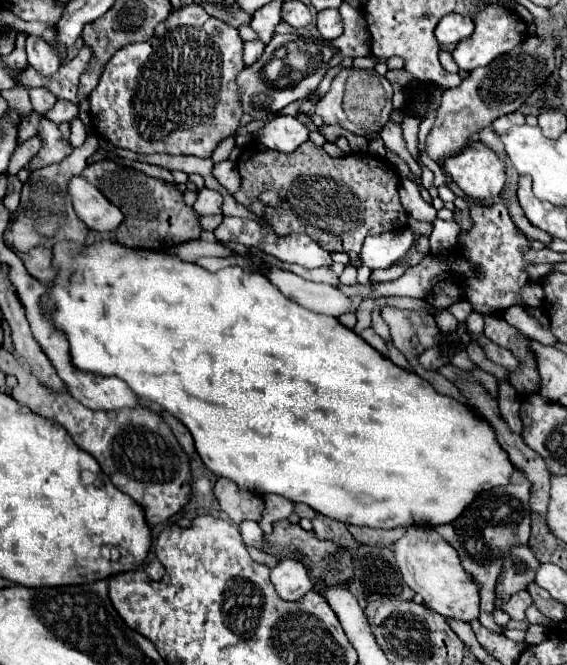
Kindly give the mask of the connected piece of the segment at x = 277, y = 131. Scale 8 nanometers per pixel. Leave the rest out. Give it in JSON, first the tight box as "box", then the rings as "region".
{"box":[257,116,309,152],"region":[[[277,116],[257,132],[257,138],[271,150],[293,152],[299,144],[309,140],[309,130],[295,116]]]}

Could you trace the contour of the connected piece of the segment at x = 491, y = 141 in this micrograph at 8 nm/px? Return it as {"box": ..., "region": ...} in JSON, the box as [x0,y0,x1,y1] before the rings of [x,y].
{"box":[478,127,507,162],"region":[[[490,127],[484,128],[478,134],[479,140],[489,146],[493,151],[497,152],[497,155],[505,162],[507,159],[506,152],[504,150],[504,145],[493,132],[493,129]]]}

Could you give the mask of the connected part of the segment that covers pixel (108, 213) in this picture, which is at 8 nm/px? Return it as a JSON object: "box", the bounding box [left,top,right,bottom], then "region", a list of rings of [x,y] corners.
{"box":[69,176,123,232],"region":[[[73,176],[69,182],[69,194],[77,216],[95,232],[115,232],[123,222],[123,214],[113,206],[93,184],[81,176]]]}

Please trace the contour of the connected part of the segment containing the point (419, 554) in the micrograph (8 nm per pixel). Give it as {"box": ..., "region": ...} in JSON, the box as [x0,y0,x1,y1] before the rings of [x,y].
{"box":[393,526,479,622],"region":[[[409,526],[405,536],[393,546],[403,582],[423,596],[423,604],[447,620],[473,622],[479,618],[479,586],[463,570],[459,554],[429,526]]]}

